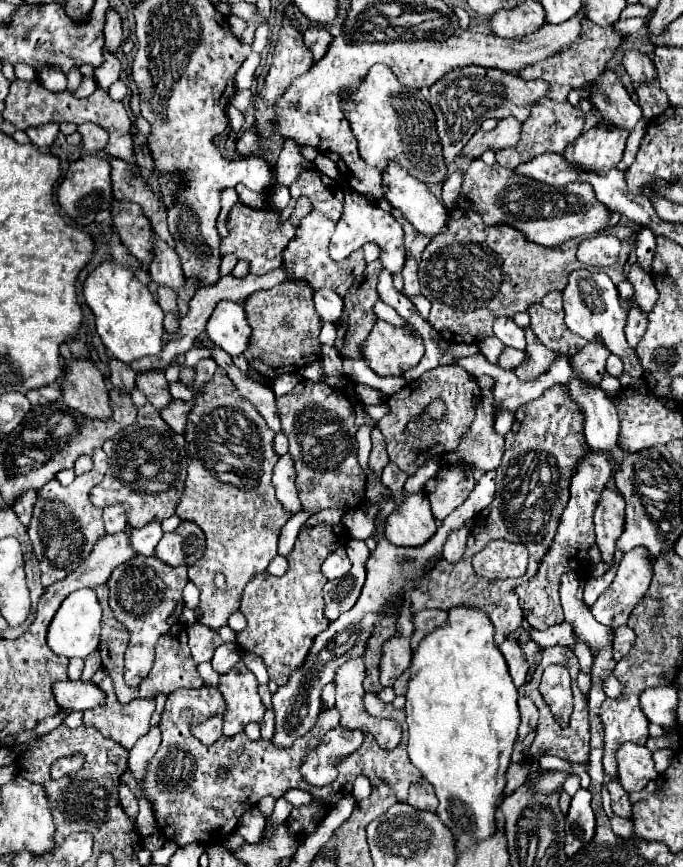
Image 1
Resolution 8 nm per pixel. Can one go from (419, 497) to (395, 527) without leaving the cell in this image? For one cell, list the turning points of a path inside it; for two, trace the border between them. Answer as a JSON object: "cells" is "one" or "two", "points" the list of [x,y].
{"cells":"one","points":[[404,525]]}

